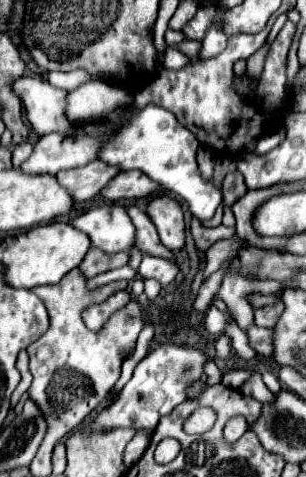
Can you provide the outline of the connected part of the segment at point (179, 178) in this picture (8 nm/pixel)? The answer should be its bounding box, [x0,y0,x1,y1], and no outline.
[99,107,223,219]

